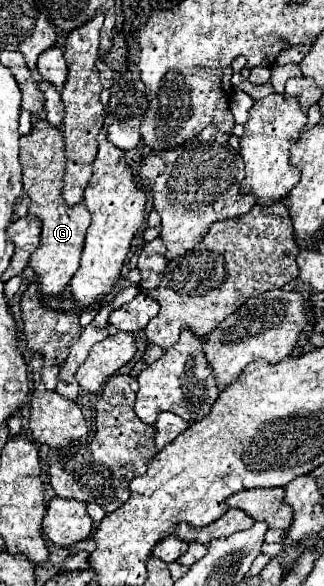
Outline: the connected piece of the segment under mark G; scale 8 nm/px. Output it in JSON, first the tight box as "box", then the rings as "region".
{"box":[19,121,91,297],"region":[[[37,121],[31,133],[19,139],[19,145],[21,145],[19,161],[23,167],[23,187],[31,199],[29,215],[41,221],[41,245],[29,257],[27,267],[35,271],[35,279],[41,293],[47,297],[57,297],[79,269],[81,249],[87,227],[91,223],[91,215],[83,203],[67,207],[61,197],[65,155],[63,155],[63,135],[59,127],[51,127],[47,121]]]}

